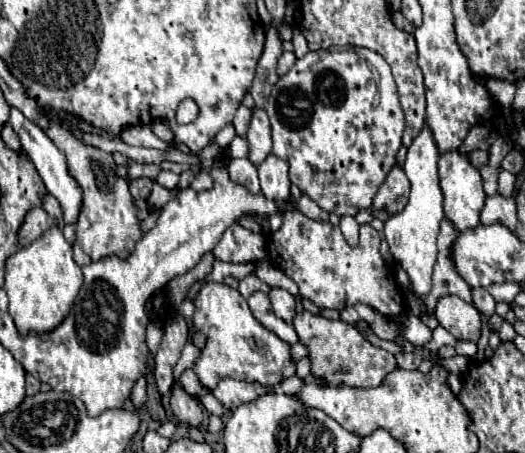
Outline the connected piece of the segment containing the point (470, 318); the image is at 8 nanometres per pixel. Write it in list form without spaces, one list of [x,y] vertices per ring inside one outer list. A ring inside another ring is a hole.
[[[443,296],[435,308],[435,318],[439,324],[451,332],[457,340],[477,342],[481,336],[481,316],[473,304],[461,300],[459,296]]]

